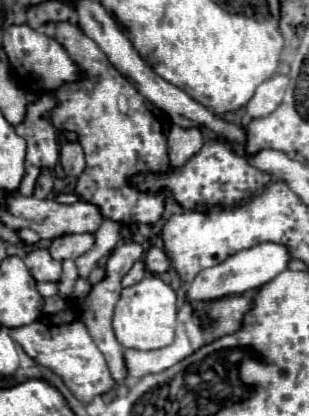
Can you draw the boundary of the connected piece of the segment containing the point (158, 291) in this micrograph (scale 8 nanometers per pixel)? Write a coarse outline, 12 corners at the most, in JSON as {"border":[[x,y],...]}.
{"border":[[158,277],[122,291],[114,335],[124,349],[174,341],[176,293]]}

